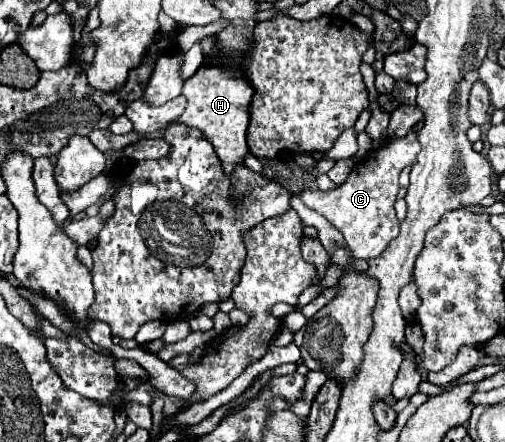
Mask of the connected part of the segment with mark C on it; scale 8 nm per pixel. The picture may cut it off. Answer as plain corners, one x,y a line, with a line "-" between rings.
409,133
403,139
387,139
385,149
377,149
375,157
361,161
359,165
355,165
355,169
349,173
347,181
339,187
335,187
333,191
303,191
301,199
307,207
311,207
313,211
321,213
345,239
345,243
349,245
349,249
353,251
355,259
371,259
371,257
379,257
387,245
391,243
391,239
395,239
399,235
399,221
395,217
395,197
399,191
399,173
403,171
403,167
411,167
417,159
417,151
421,149
417,135

